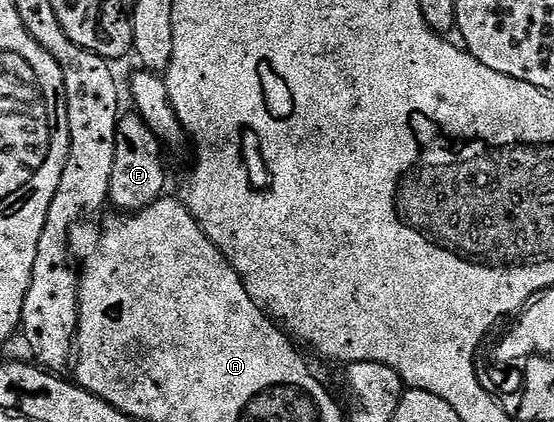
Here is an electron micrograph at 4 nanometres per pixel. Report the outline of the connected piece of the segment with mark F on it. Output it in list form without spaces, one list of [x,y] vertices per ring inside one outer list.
[[[137,114],[123,115],[119,119],[118,129],[116,130],[116,162],[113,166],[109,198],[109,203],[118,207],[115,209],[126,214],[133,214],[147,208],[149,204],[154,204],[157,200],[163,199],[165,192],[162,191],[166,188],[166,164],[162,161],[162,151],[164,151],[162,141],[156,138],[156,134],[152,134],[152,130],[143,122],[141,116]]]

